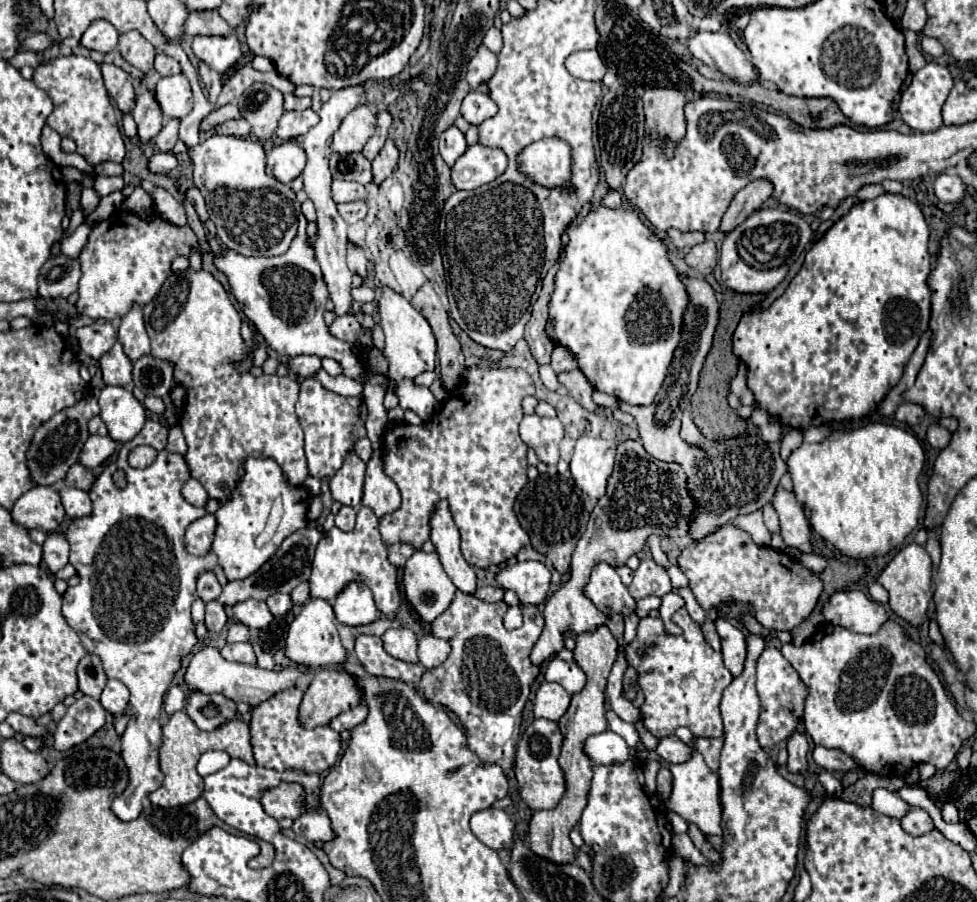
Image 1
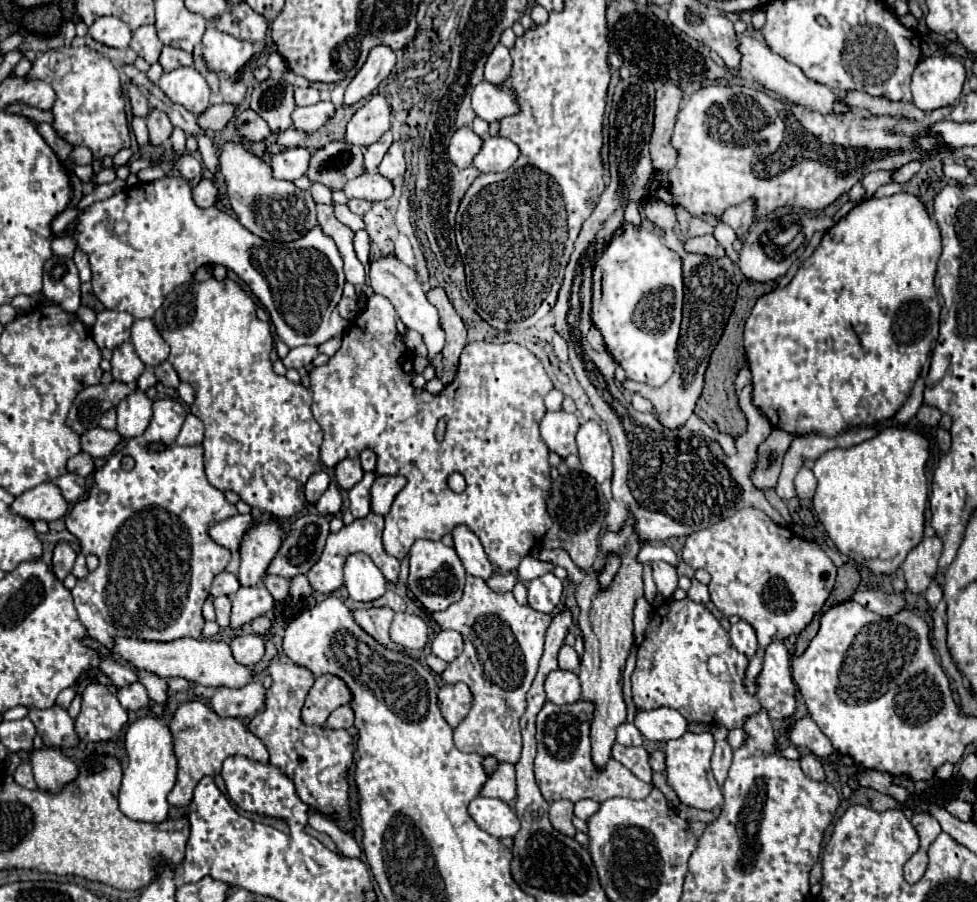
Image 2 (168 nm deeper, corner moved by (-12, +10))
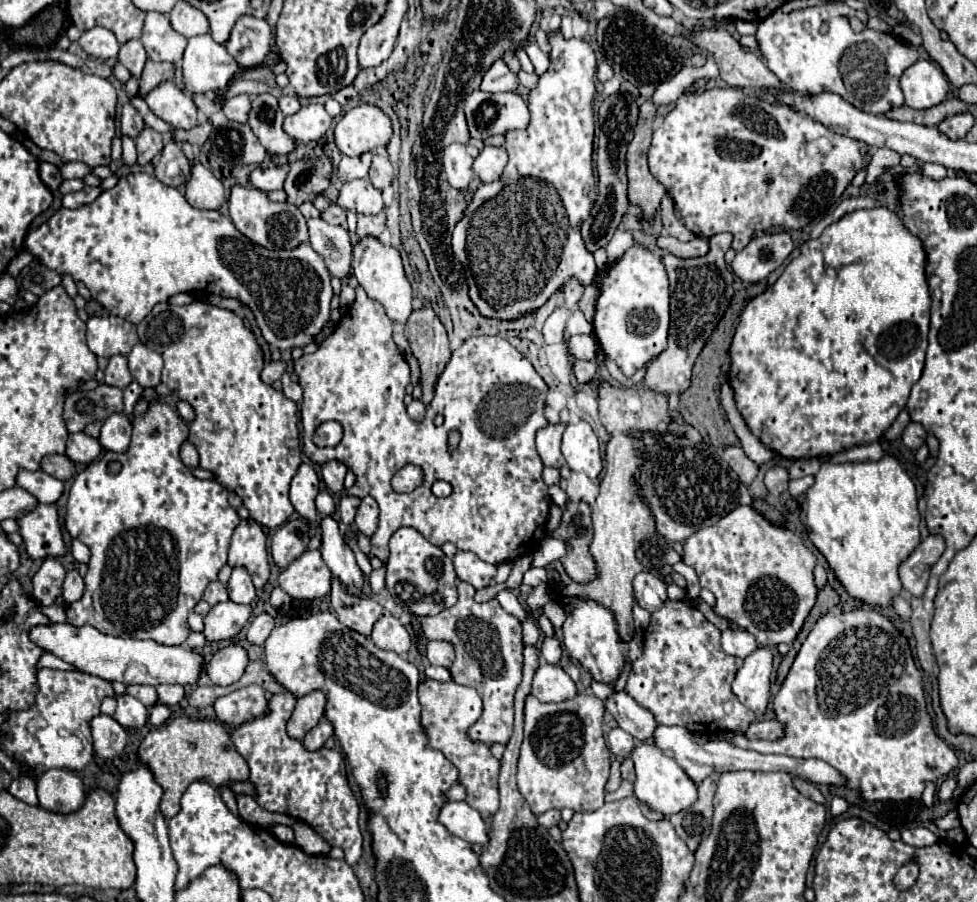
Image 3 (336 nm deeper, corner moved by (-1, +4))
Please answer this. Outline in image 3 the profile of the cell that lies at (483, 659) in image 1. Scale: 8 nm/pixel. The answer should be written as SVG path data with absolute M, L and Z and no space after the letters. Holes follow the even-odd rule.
M457 582L459 600L455 606L445 608L437 616L421 618L421 628L427 640L447 640L455 648L455 662L449 672L453 680L461 686L473 686L483 700L483 714L469 726L467 736L473 742L483 742L487 746L507 744L513 734L513 696L521 684L523 674L523 636L521 622L505 612L493 598L489 602L477 604L473 600L475 588L467 582Z

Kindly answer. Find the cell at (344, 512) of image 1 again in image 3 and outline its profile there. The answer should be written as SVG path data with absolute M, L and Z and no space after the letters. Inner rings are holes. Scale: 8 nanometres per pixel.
M349 494L341 496L341 500L339 500L339 516L343 524L353 524L357 506L359 506L359 498L357 496L349 496Z

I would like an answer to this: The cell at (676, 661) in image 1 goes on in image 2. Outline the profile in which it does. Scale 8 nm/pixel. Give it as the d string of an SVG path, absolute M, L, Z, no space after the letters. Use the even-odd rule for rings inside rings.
M690 598L668 600L656 608L650 624L654 628L648 630L644 644L638 648L638 666L632 674L636 708L670 706L688 722L726 726L728 730L742 728L748 716L762 710L756 696L744 688L748 658L740 652L734 654L728 632L704 604L696 604Z

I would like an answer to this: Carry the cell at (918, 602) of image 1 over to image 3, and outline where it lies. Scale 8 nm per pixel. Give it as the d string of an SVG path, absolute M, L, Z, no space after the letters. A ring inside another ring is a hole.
M927 536L899 566L901 584L911 596L923 596L929 578L929 568L937 562L943 550L945 550L945 540L941 536Z

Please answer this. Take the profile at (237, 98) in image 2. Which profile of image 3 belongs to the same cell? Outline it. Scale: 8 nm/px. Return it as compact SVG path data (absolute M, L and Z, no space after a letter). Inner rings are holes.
M239 94L239 96L233 96L233 98L225 98L221 110L223 110L223 114L225 114L229 120L247 122L249 96L247 96L247 94Z

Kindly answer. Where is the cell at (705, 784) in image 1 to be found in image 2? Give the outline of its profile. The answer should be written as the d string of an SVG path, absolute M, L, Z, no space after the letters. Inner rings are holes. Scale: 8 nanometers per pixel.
M686 732L678 740L668 740L664 754L666 754L666 784L678 794L680 802L692 808L700 810L714 810L722 806L724 798L720 792L720 786L716 784L712 770L710 770L710 758L714 752L714 736L710 732L692 734Z

